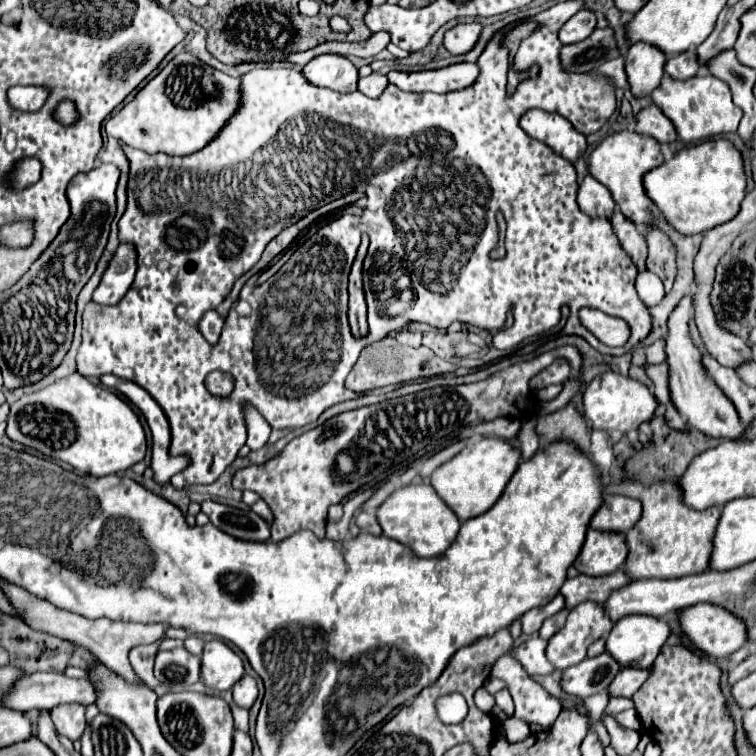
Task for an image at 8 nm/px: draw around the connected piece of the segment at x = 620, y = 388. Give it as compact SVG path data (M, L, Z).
M605 372L595 376L583 392L583 416L591 422L595 430L619 430L627 434L629 430L637 430L641 422L651 420L655 408L657 400L647 386L617 372Z

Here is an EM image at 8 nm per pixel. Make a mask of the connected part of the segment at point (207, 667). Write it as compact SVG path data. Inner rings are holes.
M209 640L201 656L201 680L213 690L229 690L243 676L241 658L223 642Z

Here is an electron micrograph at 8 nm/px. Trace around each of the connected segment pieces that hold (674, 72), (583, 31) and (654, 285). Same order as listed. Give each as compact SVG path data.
M695 50L681 52L679 56L669 58L665 64L665 72L677 80L687 80L687 78L695 76L699 72L699 68L701 68L701 64L699 64Z
M579 10L575 16L569 18L569 22L559 30L559 40L563 44L575 44L579 40L585 40L591 36L591 32L597 26L597 16L593 10Z
M645 270L637 276L635 286L637 286L637 294L639 294L639 298L643 300L645 306L657 306L661 302L661 298L665 296L663 282L649 270Z

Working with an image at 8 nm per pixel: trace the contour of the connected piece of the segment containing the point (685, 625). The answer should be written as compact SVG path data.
M703 602L703 604L683 608L679 612L679 624L681 624L681 632L687 636L691 646L713 658L731 656L735 650L739 650L747 642L747 630L745 630L743 622L737 616L733 616L731 612L727 612L715 604Z

